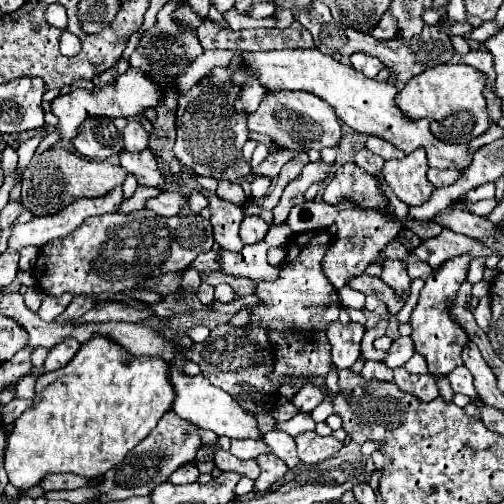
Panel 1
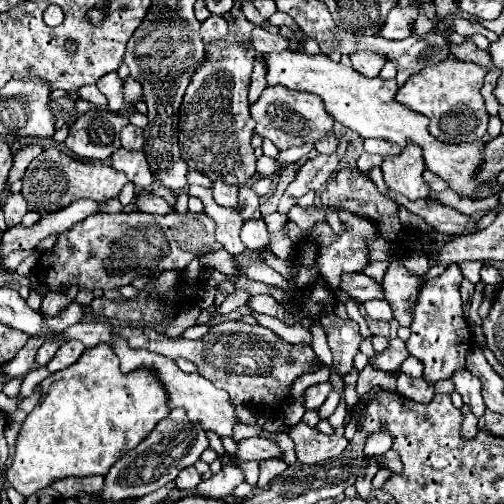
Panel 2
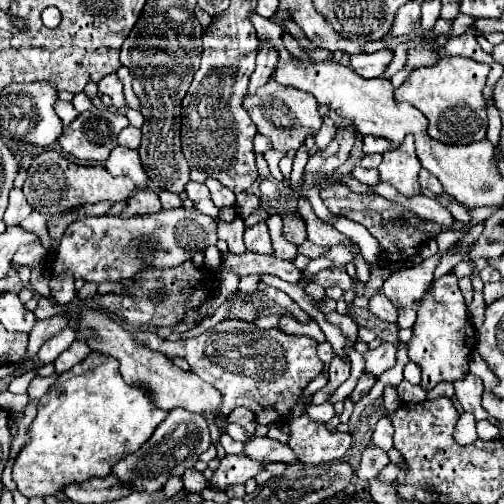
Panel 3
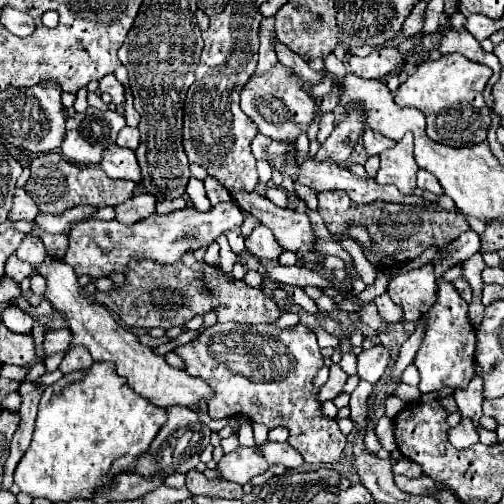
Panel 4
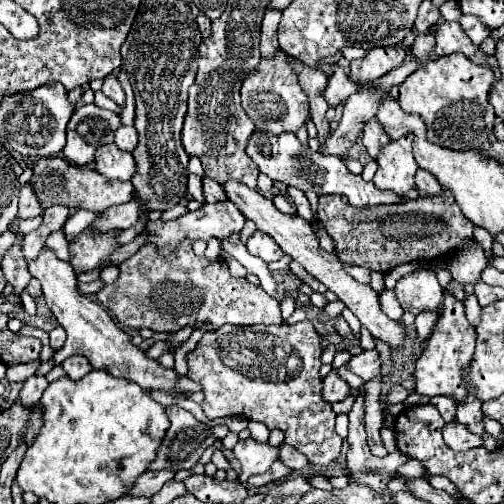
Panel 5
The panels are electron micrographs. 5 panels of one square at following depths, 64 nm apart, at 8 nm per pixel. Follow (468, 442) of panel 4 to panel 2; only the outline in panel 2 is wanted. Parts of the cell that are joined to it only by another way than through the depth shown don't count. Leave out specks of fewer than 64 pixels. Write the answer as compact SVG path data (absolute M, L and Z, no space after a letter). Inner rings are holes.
M471 412L466 414L461 426L461 434L463 438L469 440L473 438L478 430L478 418Z

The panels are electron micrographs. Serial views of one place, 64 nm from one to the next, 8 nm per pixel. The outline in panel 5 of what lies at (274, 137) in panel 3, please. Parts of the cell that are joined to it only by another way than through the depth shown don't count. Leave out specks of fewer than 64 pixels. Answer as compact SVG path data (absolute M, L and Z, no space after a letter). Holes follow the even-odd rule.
M276 50L272 60L260 60L260 64L246 74L240 96L244 112L254 120L256 128L264 128L264 132L296 132L306 124L308 96L302 90L298 74L290 66L284 50Z

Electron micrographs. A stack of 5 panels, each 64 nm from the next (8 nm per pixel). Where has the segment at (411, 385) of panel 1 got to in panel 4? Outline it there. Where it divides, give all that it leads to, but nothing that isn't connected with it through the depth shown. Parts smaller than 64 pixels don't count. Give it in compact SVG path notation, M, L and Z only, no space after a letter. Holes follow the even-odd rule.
M398 384L394 390L394 396L398 396L400 400L404 400L406 404L416 402L420 398L420 390L416 386L408 386L408 384Z

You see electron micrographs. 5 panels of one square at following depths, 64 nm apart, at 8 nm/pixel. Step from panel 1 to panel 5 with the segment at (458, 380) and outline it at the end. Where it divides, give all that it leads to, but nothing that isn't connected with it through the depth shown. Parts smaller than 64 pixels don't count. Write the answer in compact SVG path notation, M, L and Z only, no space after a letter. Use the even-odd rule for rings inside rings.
M468 392L468 398L464 404L458 406L458 412L456 412L456 420L462 422L472 434L478 434L482 436L486 430L484 430L484 414L482 414L482 404L480 400L476 400L476 394L474 392Z

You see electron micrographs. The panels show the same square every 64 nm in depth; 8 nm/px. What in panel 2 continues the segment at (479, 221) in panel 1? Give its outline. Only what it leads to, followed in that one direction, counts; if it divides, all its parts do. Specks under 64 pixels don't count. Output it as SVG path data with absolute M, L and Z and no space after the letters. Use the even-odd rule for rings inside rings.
M394 190L388 192L388 198L392 198L394 202L402 204L406 210L410 210L412 214L424 218L432 228L436 228L438 232L446 232L446 234L460 234L464 230L468 230L470 234L476 228L476 222L470 220L470 216L450 208L450 206L442 206L438 202L432 202L430 198L424 200L416 200L410 202L406 196L396 194Z

